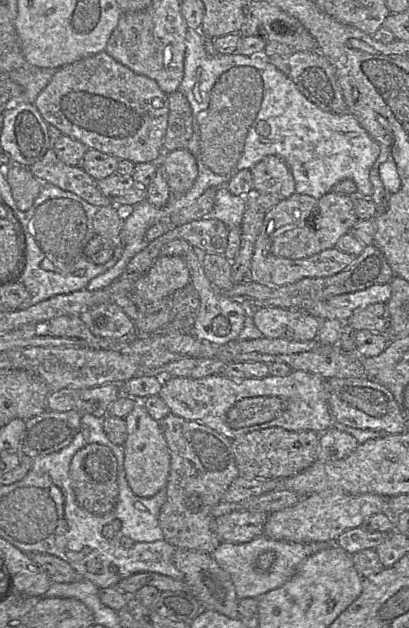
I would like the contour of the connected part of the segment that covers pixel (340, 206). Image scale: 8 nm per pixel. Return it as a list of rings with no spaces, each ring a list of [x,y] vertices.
[[[331,191],[317,202],[317,210],[311,220],[302,228],[283,230],[279,232],[272,243],[273,253],[286,259],[303,259],[316,255],[324,250],[336,248],[338,240],[349,233],[351,227],[358,221],[354,211],[354,196]]]

